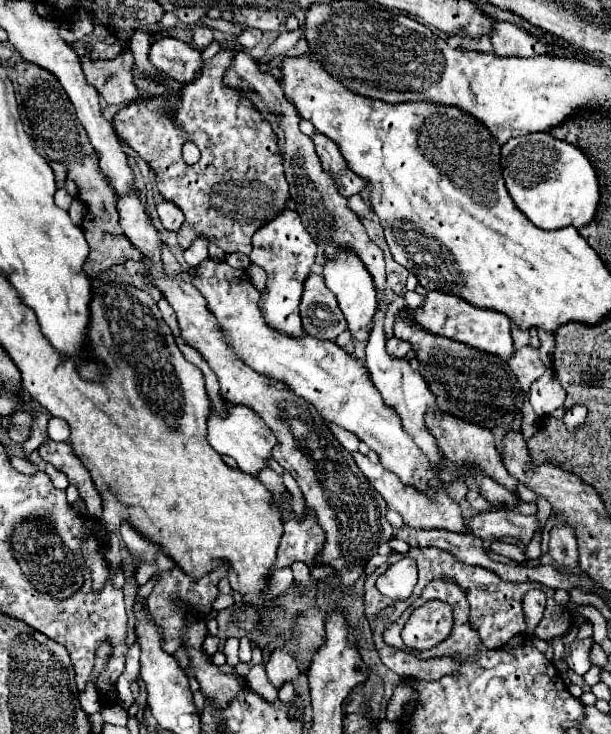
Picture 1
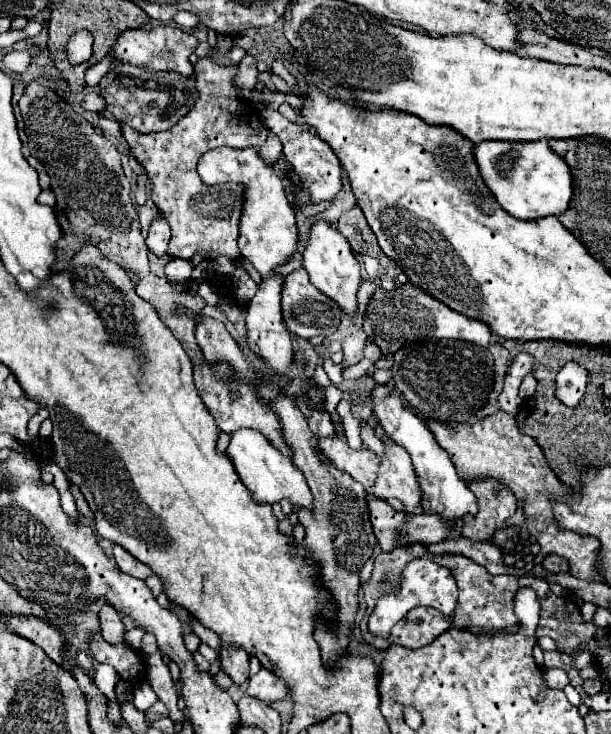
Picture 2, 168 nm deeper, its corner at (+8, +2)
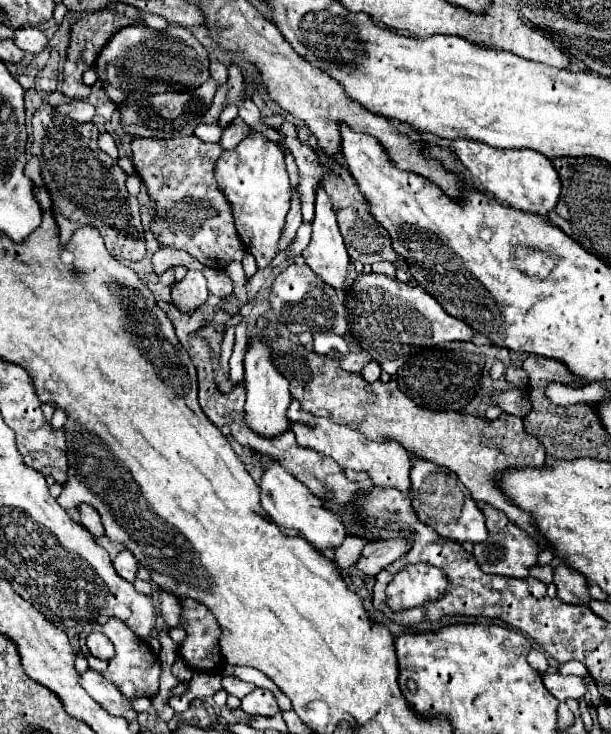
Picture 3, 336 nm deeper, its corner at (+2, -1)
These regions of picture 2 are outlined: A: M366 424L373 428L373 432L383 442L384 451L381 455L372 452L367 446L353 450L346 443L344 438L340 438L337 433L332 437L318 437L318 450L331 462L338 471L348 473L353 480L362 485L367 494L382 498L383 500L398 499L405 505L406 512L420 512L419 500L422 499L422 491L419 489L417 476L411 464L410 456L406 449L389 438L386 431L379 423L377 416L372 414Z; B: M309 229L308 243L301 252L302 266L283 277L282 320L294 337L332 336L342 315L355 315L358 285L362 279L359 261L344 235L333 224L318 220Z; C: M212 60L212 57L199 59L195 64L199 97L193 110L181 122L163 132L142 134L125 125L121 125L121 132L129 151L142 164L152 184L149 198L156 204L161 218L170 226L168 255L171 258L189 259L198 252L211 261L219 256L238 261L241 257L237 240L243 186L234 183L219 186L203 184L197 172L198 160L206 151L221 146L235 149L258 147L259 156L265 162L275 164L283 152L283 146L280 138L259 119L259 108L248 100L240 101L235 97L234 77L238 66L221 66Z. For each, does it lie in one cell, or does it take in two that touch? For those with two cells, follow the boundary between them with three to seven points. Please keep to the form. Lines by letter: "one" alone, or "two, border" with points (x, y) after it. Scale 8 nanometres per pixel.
A: one
B: two, border (303, 268), (309, 281), (328, 296), (344, 313)
C: one

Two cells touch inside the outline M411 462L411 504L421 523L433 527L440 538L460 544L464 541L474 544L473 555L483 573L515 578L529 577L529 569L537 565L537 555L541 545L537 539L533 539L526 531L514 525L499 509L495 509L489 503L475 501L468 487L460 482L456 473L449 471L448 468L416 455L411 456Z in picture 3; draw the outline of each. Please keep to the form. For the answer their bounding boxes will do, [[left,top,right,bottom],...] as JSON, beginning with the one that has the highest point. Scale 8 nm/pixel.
[[411,455,488,544],[474,502,540,578]]

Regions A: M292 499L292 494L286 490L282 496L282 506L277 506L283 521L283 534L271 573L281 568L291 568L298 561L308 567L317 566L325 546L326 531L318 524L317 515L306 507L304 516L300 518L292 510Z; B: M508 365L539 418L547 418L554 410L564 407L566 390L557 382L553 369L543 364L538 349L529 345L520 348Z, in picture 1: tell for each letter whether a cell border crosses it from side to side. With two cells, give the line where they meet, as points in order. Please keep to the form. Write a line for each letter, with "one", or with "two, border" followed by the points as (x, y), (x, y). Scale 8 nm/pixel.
A: one
B: two, border (549, 369), (529, 388), (528, 392)

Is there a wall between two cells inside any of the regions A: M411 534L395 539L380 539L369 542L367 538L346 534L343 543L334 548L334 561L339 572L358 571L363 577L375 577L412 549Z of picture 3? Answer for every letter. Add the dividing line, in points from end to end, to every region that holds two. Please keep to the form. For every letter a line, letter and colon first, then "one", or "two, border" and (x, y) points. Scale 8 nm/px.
A: two, border (369, 542), (363, 547), (359, 559), (355, 563), (356, 570)

